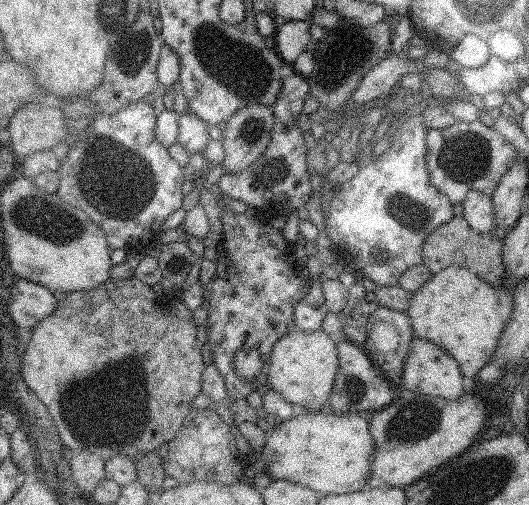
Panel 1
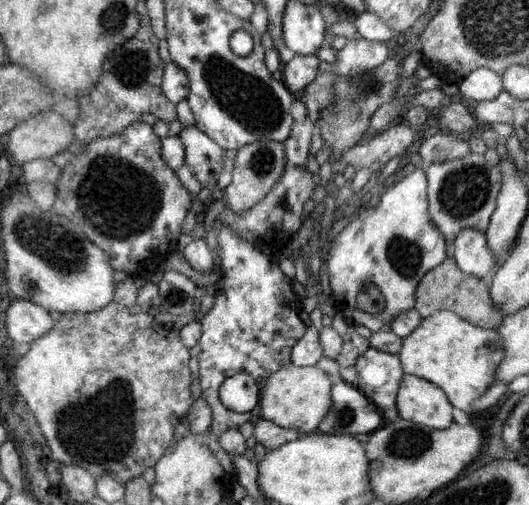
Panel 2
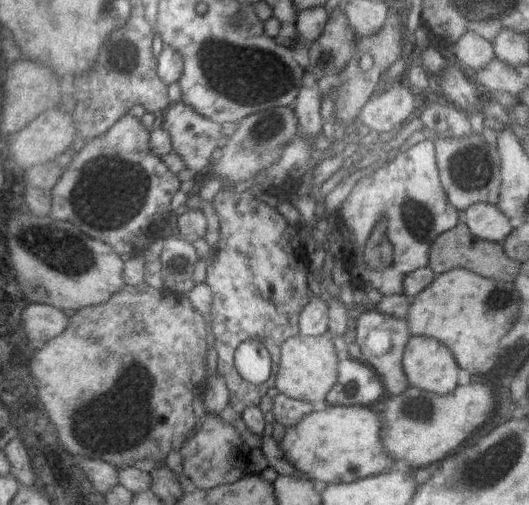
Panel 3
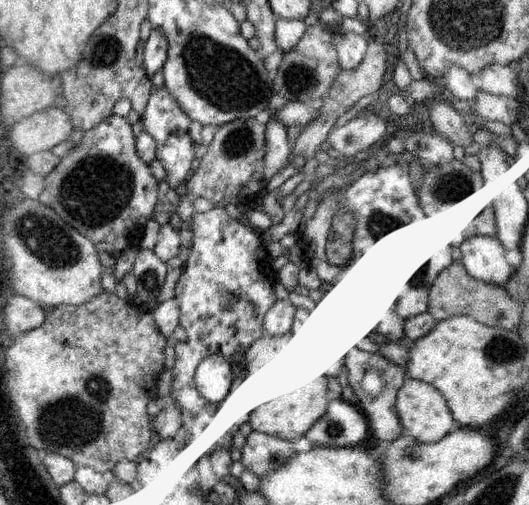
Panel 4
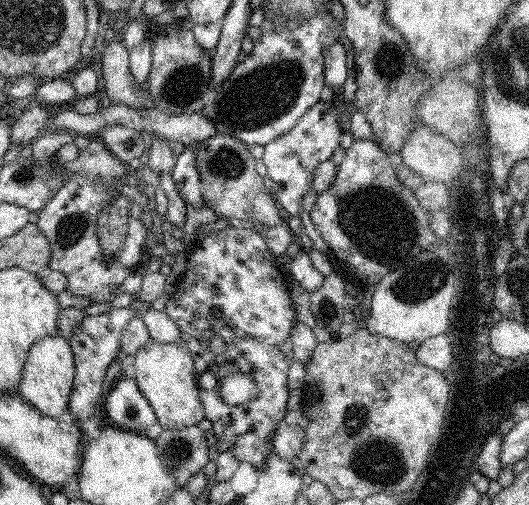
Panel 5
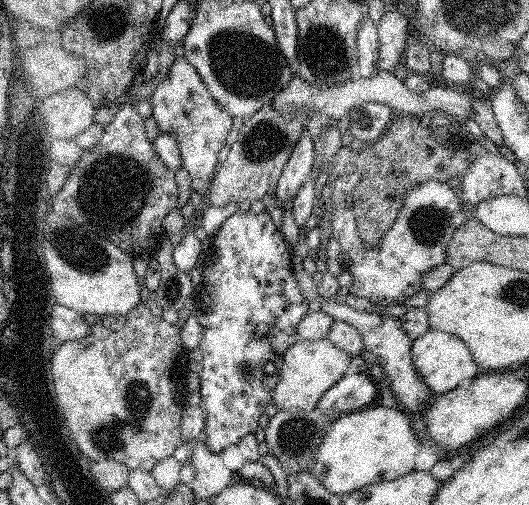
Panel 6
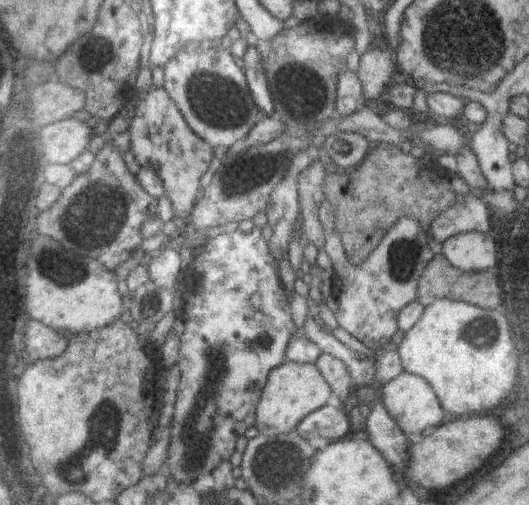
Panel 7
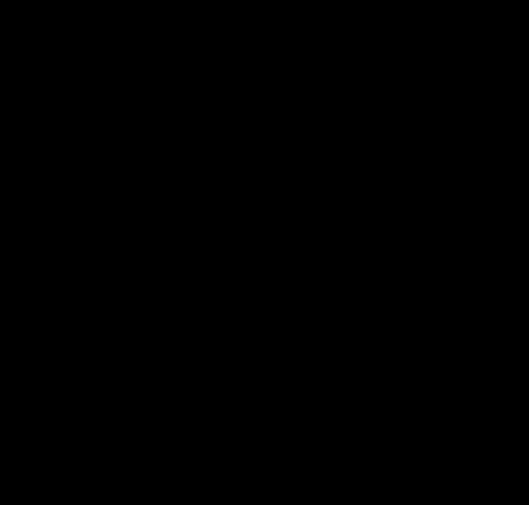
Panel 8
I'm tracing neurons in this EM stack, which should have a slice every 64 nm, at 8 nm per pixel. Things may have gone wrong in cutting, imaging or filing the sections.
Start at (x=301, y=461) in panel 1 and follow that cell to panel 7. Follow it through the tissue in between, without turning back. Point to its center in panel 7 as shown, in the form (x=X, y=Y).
(x=348, y=479)

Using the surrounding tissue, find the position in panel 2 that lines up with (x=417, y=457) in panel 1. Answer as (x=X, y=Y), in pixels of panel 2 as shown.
(x=406, y=481)

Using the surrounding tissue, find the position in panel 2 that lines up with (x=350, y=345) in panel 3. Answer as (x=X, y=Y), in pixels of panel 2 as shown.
(x=346, y=374)

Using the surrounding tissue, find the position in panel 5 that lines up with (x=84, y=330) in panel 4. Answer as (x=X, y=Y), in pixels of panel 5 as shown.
(x=384, y=361)

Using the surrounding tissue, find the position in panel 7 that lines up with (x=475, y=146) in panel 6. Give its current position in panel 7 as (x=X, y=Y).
(x=450, y=179)

